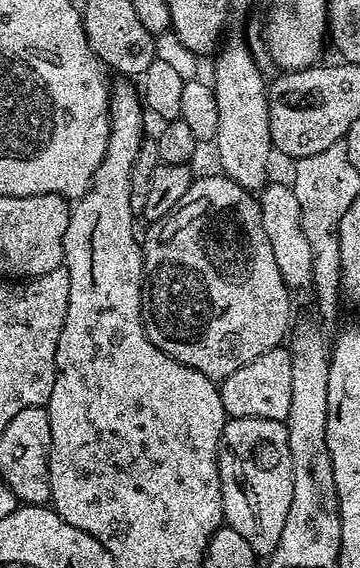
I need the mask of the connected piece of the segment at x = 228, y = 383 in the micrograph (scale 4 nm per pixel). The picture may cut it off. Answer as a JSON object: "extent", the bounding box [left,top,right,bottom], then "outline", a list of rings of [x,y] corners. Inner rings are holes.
{"extent":[221,345,292,422],"outline":[[[285,345],[272,348],[256,360],[236,368],[232,376],[221,379],[222,403],[227,419],[263,418],[285,422],[288,408],[292,408],[292,356]]]}

